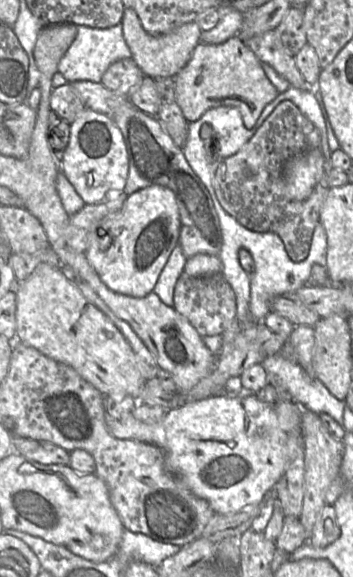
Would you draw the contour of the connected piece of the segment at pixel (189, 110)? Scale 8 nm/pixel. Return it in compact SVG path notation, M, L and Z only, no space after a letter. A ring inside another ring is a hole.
M239 36L215 45L199 42L188 63L175 76L175 99L188 123L198 120L209 109L226 106L237 108L244 126L252 129L264 107L278 94L261 62Z

